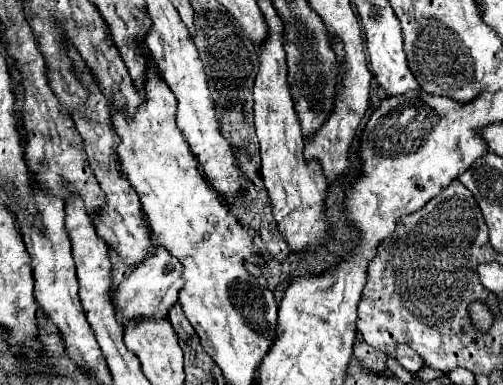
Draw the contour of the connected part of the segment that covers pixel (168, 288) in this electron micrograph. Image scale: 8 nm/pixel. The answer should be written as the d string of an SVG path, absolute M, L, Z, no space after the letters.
M157 246L155 254L139 264L127 280L123 280L117 290L113 292L113 308L117 312L117 320L125 326L131 320L145 320L145 318L167 318L171 306L177 304L177 292L183 286L181 278L183 266L175 260L163 246Z

